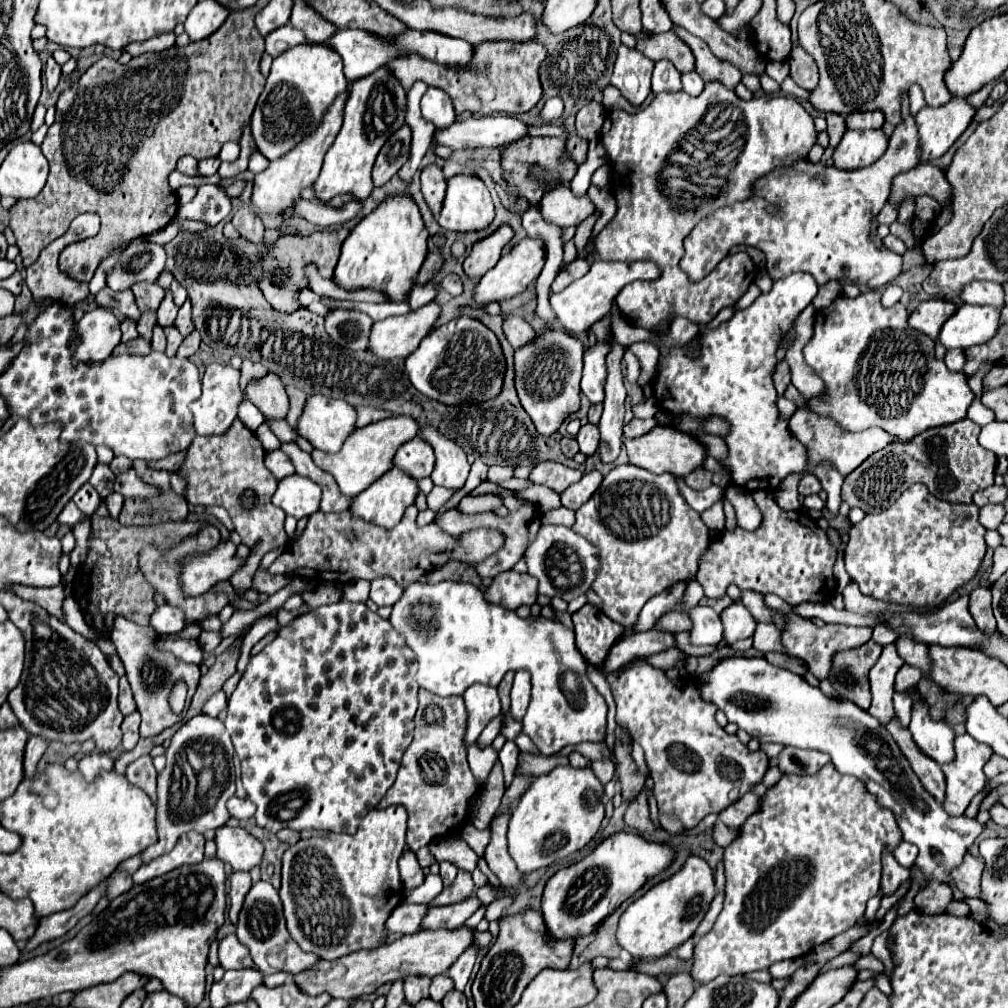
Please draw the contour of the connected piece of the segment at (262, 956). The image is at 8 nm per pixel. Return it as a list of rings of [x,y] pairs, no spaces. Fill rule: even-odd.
[[[265,880],[255,882],[251,886],[251,890],[247,892],[247,898],[239,912],[239,922],[237,922],[235,934],[237,934],[239,942],[243,942],[249,948],[255,966],[263,974],[275,974],[279,970],[299,974],[299,972],[315,966],[315,962],[321,960],[321,958],[315,958],[315,954],[303,954],[303,950],[299,950],[299,944],[287,934],[279,892],[273,888],[271,882],[265,882]]]

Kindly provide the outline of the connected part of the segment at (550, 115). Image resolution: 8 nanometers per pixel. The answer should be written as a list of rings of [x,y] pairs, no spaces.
[[[549,98],[549,100],[545,102],[545,106],[543,106],[543,110],[539,112],[539,118],[541,118],[545,124],[549,124],[549,122],[553,122],[553,120],[561,120],[563,110],[565,110],[565,106],[563,106],[563,100],[561,100],[561,98]]]

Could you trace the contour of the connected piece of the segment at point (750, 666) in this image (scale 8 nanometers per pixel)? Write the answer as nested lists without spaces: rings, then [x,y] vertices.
[[[725,658],[721,660],[711,672],[701,674],[701,690],[703,696],[717,704],[719,710],[725,712],[727,720],[737,724],[741,730],[745,730],[751,738],[763,742],[777,742],[783,746],[795,746],[795,748],[811,748],[819,750],[831,756],[835,768],[841,774],[857,776],[865,782],[867,790],[879,798],[879,804],[883,808],[889,808],[895,812],[899,828],[903,832],[903,840],[911,842],[919,848],[917,860],[911,866],[911,890],[905,896],[905,900],[897,911],[897,916],[903,916],[914,909],[914,897],[921,886],[921,882],[929,878],[939,878],[945,884],[951,884],[951,870],[963,864],[963,858],[969,850],[969,846],[975,842],[975,838],[981,834],[983,826],[975,818],[949,816],[927,790],[923,790],[919,778],[911,770],[907,758],[901,754],[897,742],[887,734],[887,728],[881,722],[875,722],[867,710],[861,710],[851,700],[845,698],[829,698],[821,692],[821,688],[807,684],[807,680],[799,674],[793,674],[789,670],[777,668],[769,664],[765,658]]]

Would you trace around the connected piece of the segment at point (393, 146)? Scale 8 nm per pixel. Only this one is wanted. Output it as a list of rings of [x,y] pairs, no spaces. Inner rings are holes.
[[[405,124],[381,148],[373,168],[373,184],[383,186],[387,180],[391,180],[399,172],[399,168],[409,160],[409,152],[411,152],[411,128]]]

